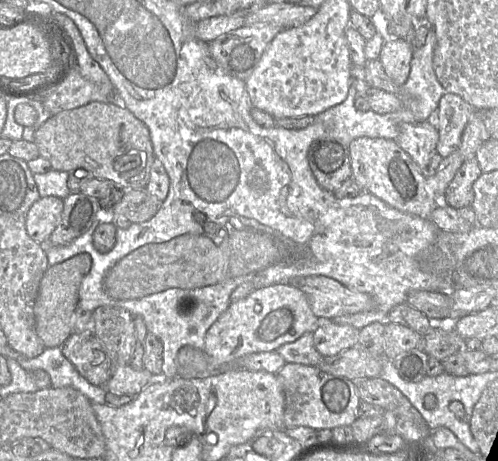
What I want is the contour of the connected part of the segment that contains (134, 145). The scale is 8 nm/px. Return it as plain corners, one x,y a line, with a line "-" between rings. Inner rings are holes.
118,101
90,102
71,110
64,110
47,119
34,133
39,155
47,159
51,168
69,172
84,168
92,177
110,180
122,189
145,189
155,159
147,126

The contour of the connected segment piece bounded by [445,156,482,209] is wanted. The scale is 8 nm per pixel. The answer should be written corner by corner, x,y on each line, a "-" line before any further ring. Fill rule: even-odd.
476,156
464,160
446,188
445,202
456,209
471,205
474,198
473,183
481,173

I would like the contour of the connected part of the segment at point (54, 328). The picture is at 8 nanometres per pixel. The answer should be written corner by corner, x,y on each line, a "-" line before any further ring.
80,253
49,266
45,271
34,305
34,316
36,333
46,348
61,347
72,334
72,315
77,307
78,289
83,276
89,272
90,267
90,255

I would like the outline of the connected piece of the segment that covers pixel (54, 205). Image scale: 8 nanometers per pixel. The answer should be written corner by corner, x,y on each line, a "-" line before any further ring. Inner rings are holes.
56,196
40,197
25,216
27,234
37,243
47,243
60,221
63,199

